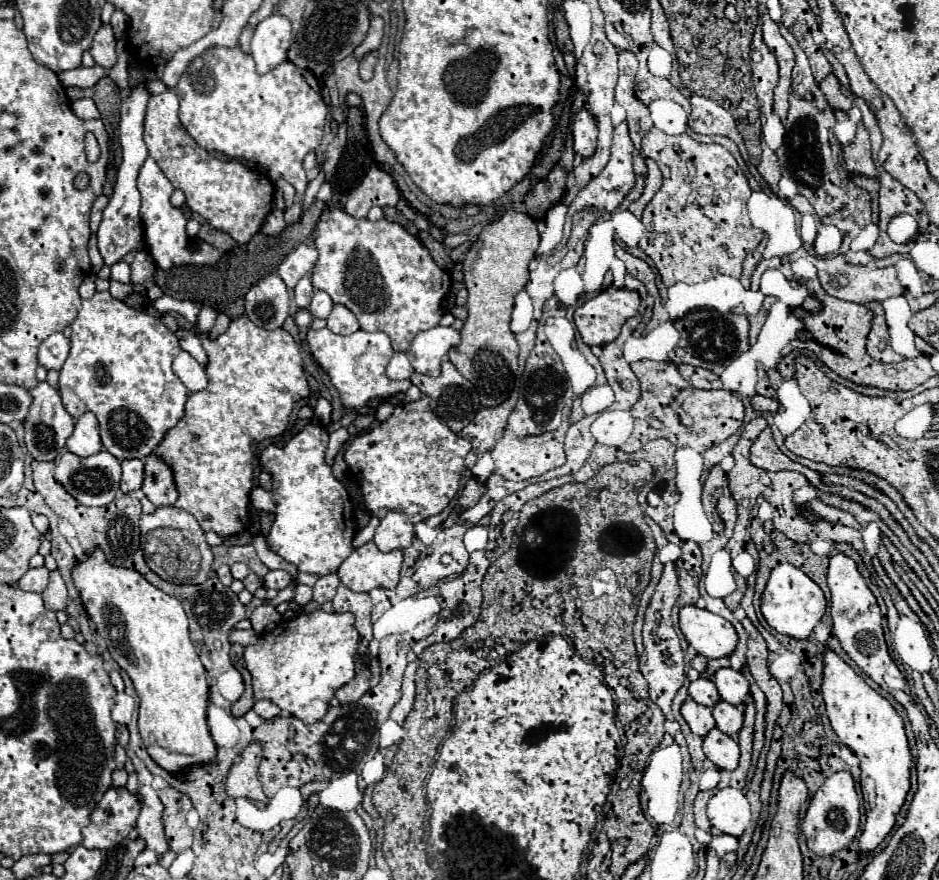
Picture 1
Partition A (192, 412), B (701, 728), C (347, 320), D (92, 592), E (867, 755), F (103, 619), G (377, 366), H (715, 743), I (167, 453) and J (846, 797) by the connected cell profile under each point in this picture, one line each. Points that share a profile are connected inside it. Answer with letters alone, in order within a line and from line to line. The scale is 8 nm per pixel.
A I
B
C
D F
E
G
H
J

